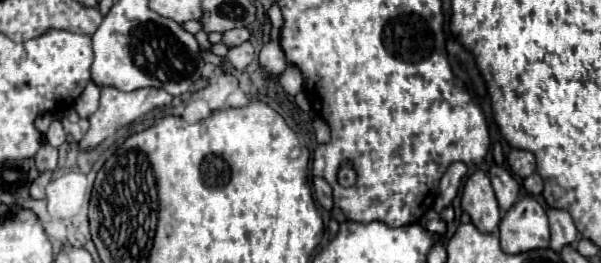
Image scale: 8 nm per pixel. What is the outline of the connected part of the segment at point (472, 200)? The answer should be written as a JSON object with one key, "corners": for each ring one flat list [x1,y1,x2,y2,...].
{"corners":[[478,170,468,176,462,190,462,208,470,214,472,224,482,232,494,232,500,222,500,208,486,172]]}

